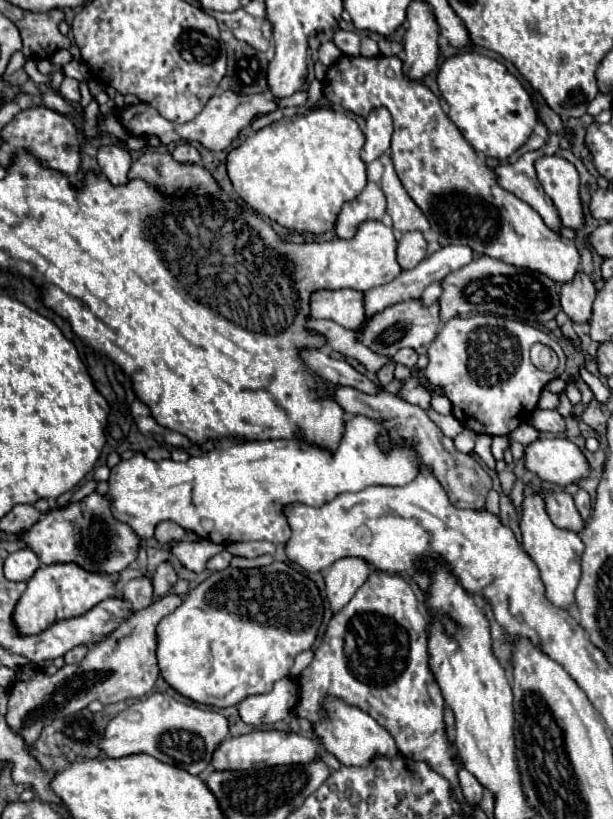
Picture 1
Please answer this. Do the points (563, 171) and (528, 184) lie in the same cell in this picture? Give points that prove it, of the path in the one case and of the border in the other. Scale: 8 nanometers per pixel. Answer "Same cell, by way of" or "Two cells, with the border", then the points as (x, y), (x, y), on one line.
Two cells, with the border (556, 155), (542, 155), (535, 160), (534, 167), (539, 184), (543, 187), (545, 194), (553, 200), (559, 215)

